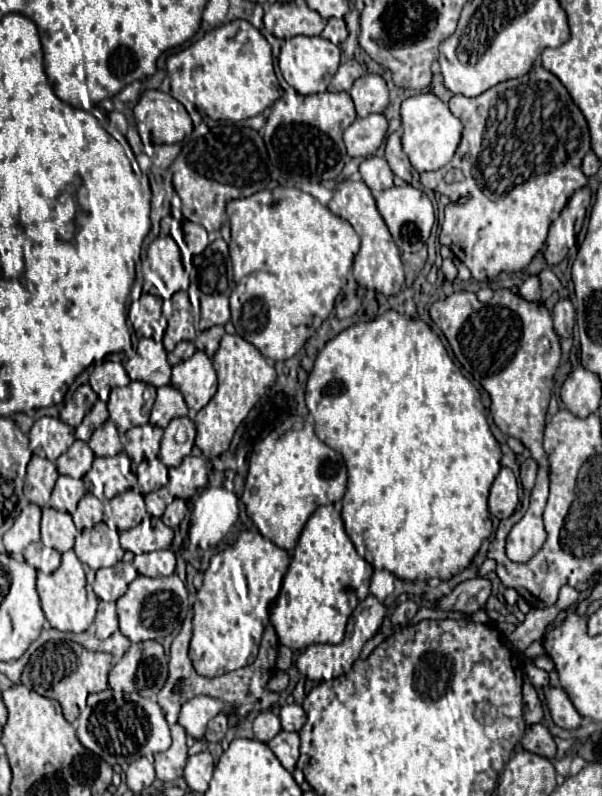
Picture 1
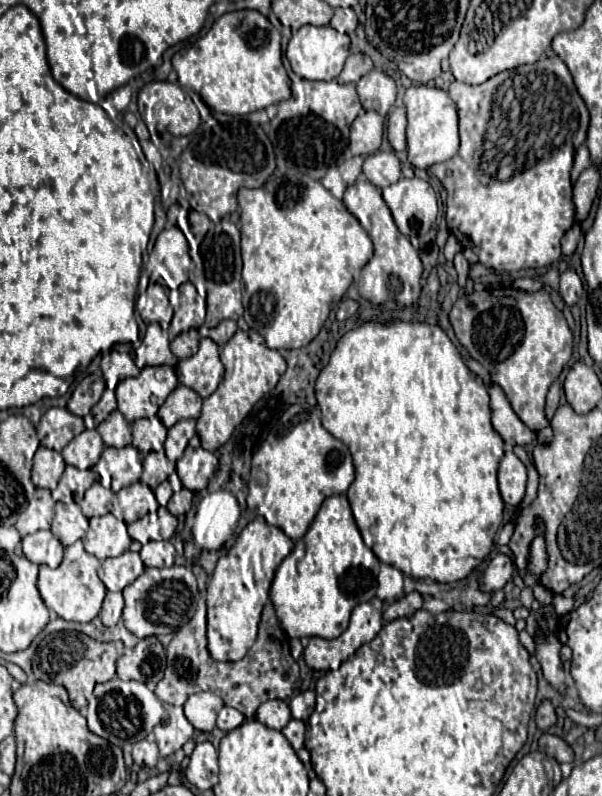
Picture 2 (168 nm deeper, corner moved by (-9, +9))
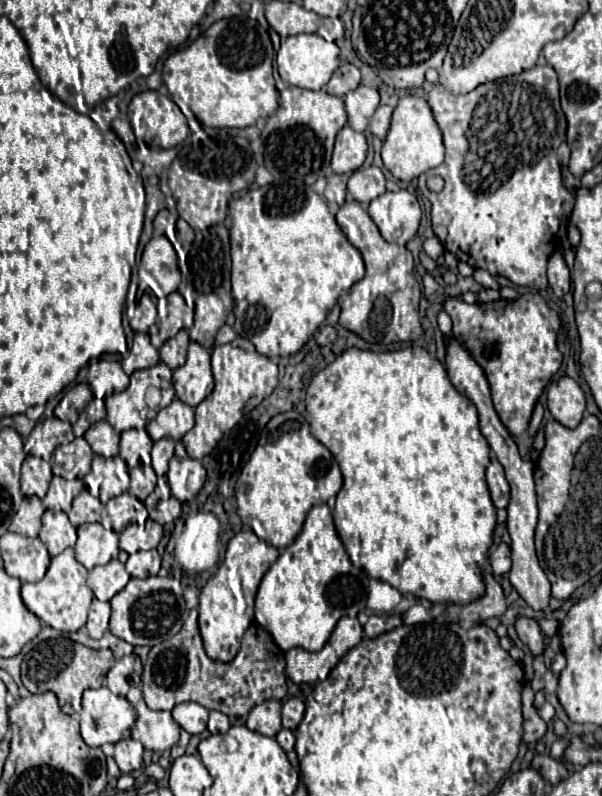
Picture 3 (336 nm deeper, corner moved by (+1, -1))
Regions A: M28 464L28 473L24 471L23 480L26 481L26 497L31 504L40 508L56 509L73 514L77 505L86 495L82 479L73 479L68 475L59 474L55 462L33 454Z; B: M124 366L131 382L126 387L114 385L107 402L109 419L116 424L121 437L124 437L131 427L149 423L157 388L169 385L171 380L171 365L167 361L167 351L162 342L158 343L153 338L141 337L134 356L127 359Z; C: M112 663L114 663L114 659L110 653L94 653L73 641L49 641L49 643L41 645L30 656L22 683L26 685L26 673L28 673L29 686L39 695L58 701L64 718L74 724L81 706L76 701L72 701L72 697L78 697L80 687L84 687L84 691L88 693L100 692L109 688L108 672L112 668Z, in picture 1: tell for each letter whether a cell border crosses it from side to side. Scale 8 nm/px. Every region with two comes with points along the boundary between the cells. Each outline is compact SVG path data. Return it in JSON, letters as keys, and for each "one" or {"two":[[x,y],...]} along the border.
{"A":{"two":[[59,474],[51,490],[47,505]]},"B":{"two":[[131,381],[141,380],[157,387]]},"C":"one"}

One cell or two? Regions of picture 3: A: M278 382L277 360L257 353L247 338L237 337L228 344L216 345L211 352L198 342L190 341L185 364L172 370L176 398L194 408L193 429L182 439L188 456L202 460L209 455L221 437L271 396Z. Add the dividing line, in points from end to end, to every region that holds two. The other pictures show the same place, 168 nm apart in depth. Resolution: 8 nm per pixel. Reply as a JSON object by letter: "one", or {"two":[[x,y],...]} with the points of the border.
{"A":{"two":[[211,352],[210,366],[213,386],[210,392],[194,409]]}}

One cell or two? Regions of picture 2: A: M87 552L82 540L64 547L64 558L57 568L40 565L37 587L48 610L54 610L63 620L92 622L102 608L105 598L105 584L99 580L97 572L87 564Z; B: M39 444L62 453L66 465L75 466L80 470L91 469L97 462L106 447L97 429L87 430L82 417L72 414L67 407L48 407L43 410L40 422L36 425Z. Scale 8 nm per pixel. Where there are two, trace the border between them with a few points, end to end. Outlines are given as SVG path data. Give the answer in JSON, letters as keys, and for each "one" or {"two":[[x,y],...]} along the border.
{"A":"one","B":{"two":[[86,429],[79,433],[62,452]]}}

